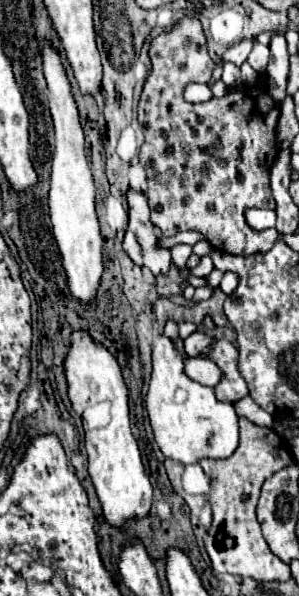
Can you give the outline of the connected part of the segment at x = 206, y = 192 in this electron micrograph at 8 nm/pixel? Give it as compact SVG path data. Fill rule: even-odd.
M184 16L170 30L152 38L148 56L152 72L148 74L144 90L140 94L138 122L144 132L140 164L146 168L148 176L146 196L152 208L152 224L158 226L164 236L174 236L184 230L202 232L214 250L224 250L226 254L234 256L268 252L280 238L280 234L276 230L256 232L244 220L246 208L274 208L274 198L270 194L270 166L274 164L274 158L278 154L276 122L280 116L280 108L266 92L264 78L260 76L258 84L254 86L230 88L222 98L212 98L206 104L186 102L182 98L184 86L190 82L209 83L216 65L208 56L202 24L194 16Z

